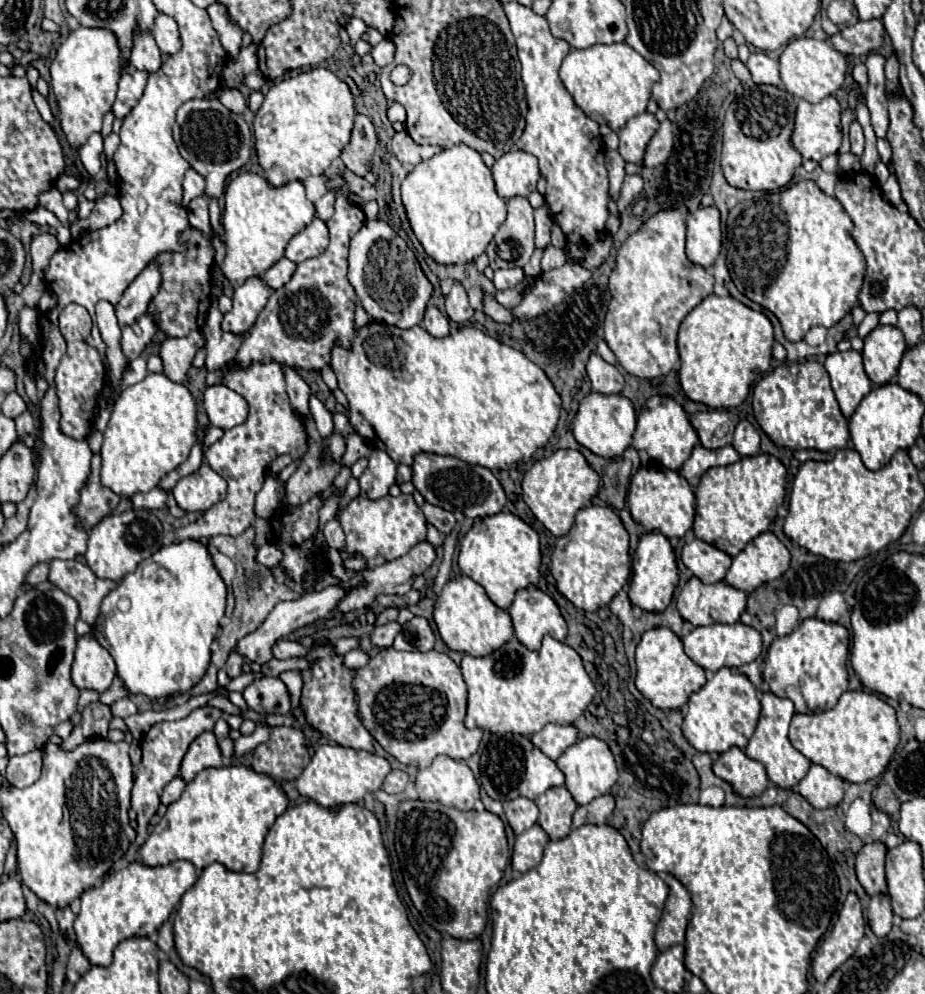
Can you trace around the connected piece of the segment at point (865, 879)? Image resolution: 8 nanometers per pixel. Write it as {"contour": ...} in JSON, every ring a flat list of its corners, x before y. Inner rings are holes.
{"contour":[[877,840,873,844,863,844,857,854,857,862,855,862,857,878,869,896,887,892,885,852,887,852,885,844,881,840]]}

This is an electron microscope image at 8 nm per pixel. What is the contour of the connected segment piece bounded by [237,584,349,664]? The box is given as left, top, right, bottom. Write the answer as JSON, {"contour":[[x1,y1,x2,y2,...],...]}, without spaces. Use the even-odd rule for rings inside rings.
{"contour":[[331,584,329,588,321,588,321,592,313,592,313,590,311,590,311,592,305,592,305,594,303,594,301,598,297,598,297,600,289,600,289,602,277,604,277,606,273,608,273,612,267,616,267,620,257,628,257,632,251,632,249,636,245,636,245,638,239,640,237,652,241,652,247,660,257,662,257,664,269,662,269,660,273,658,271,648,273,648,273,644,275,644,281,636,285,636,285,634,293,632,295,628,301,628,301,626,305,626,305,624,309,624,309,622,313,622,313,620,317,620,317,618,329,616,329,614,337,608,337,604,345,598,347,592,349,592,349,588]]}

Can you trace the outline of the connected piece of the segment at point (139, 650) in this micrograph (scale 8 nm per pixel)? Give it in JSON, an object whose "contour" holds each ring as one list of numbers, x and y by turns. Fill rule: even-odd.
{"contour":[[181,540,171,542,159,548,151,558,143,560,135,572,125,576,121,584,105,596,101,604,101,614,93,626,93,634,103,648,109,650,117,664,117,674,133,694,145,694,151,700,165,698,175,692,185,692,201,676,211,660,211,644,219,630,219,620,225,614,225,596,227,586,219,576,209,548,199,540],[121,598,131,600,129,610,119,610,117,602]]}

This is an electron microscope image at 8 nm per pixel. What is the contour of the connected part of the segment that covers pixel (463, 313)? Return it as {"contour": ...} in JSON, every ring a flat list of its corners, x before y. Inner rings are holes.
{"contour":[[455,282,451,292,445,296,445,310,447,310,447,316,457,324,465,324,467,320,471,320,473,308,469,306,469,298,461,282]]}

